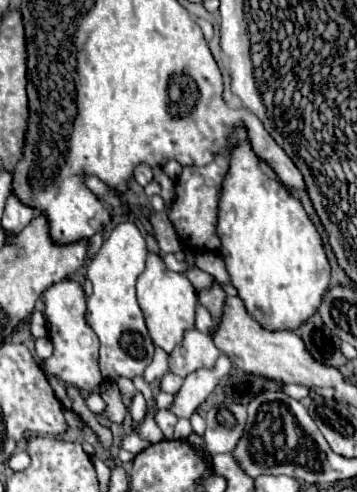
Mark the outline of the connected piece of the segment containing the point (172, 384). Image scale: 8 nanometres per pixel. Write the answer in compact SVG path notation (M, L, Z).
M166 372L162 378L160 378L160 390L162 392L168 392L168 394L176 394L178 390L180 390L180 386L182 386L182 378L180 376L176 376L176 374L172 374L172 372Z

